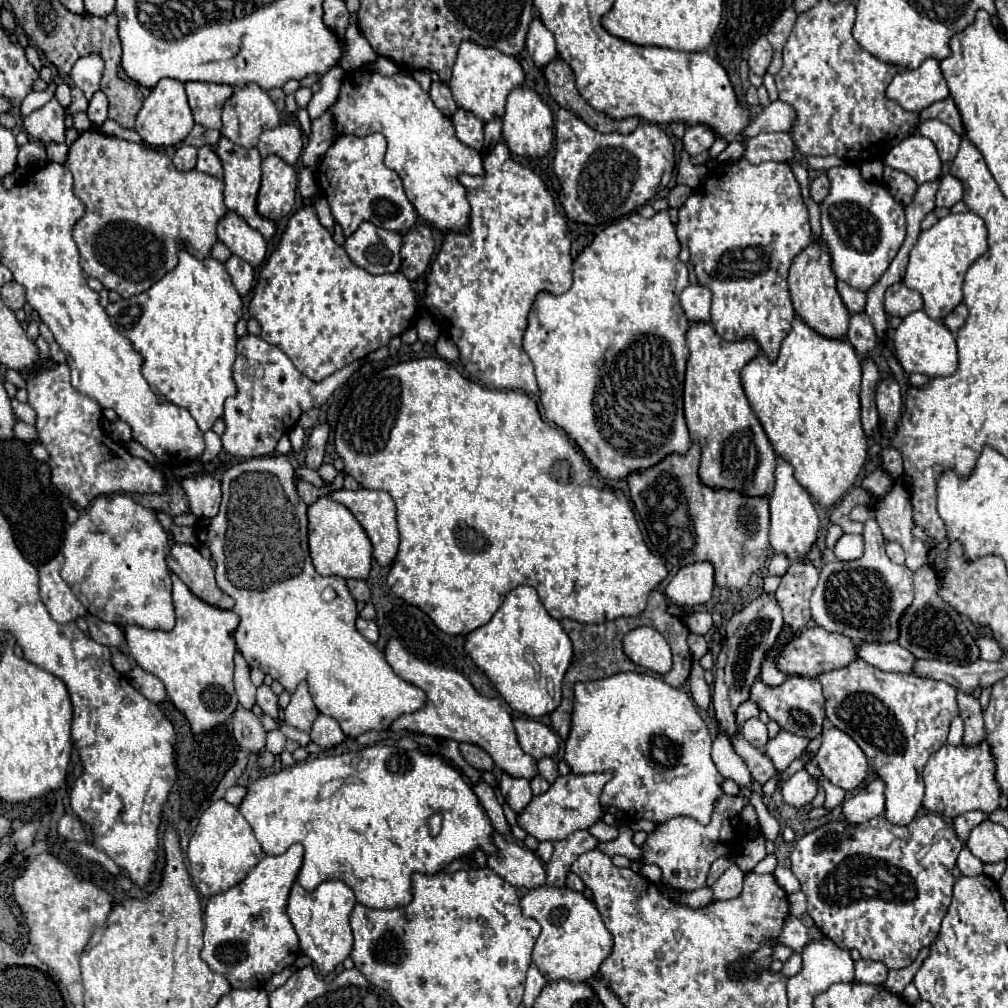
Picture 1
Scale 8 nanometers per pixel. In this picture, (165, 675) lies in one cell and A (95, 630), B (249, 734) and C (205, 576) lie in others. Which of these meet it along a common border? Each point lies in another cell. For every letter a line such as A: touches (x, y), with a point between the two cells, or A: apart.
A: touches (123, 635)
B: touches (233, 712)
C: touches (195, 594)

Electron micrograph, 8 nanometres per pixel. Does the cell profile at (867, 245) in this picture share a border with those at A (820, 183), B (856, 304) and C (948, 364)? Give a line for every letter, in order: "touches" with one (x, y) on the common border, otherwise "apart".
A: touches (829, 187)
B: touches (851, 286)
C: apart

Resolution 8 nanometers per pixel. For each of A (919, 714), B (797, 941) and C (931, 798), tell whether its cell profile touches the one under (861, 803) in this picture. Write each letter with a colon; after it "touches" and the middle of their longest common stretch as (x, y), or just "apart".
A: touches (883, 791)
B: apart
C: apart

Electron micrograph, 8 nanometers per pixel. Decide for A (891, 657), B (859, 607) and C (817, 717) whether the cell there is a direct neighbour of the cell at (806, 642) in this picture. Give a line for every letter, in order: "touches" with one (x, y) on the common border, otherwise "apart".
A: touches (856, 651)
B: touches (835, 632)
C: touches (803, 676)

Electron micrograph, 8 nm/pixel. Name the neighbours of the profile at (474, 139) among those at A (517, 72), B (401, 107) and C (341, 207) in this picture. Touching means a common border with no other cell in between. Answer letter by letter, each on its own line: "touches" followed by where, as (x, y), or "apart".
A: touches (473, 114)
B: touches (459, 139)
C: apart

